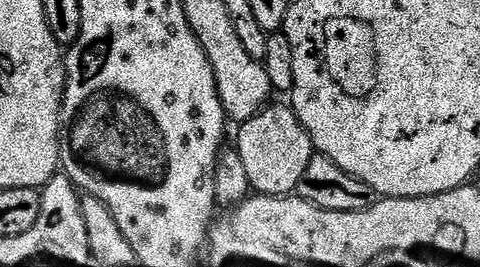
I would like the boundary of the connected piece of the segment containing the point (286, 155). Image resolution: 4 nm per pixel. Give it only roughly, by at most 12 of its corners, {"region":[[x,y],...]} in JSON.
{"region":[[288,105],[240,123],[250,191],[289,196],[313,141]]}

